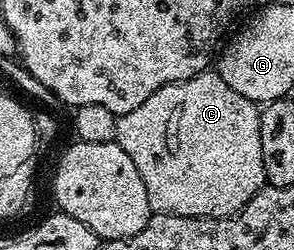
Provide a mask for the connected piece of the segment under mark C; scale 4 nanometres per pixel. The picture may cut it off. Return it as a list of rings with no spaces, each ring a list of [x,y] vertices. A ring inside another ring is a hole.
[[[218,72],[198,73],[193,79],[153,91],[141,107],[122,114],[117,123],[115,140],[121,151],[133,159],[133,167],[145,183],[152,213],[172,213],[186,217],[227,217],[243,208],[256,191],[263,188],[261,159],[260,106],[245,99],[219,78]]]

